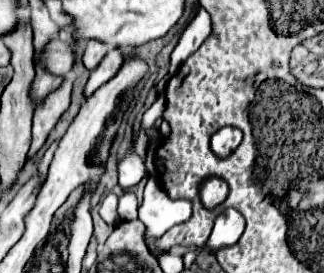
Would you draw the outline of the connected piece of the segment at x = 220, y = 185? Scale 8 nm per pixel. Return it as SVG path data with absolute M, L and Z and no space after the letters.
M209 177L200 185L200 197L204 207L216 207L220 205L228 195L228 185L226 181L217 177Z

